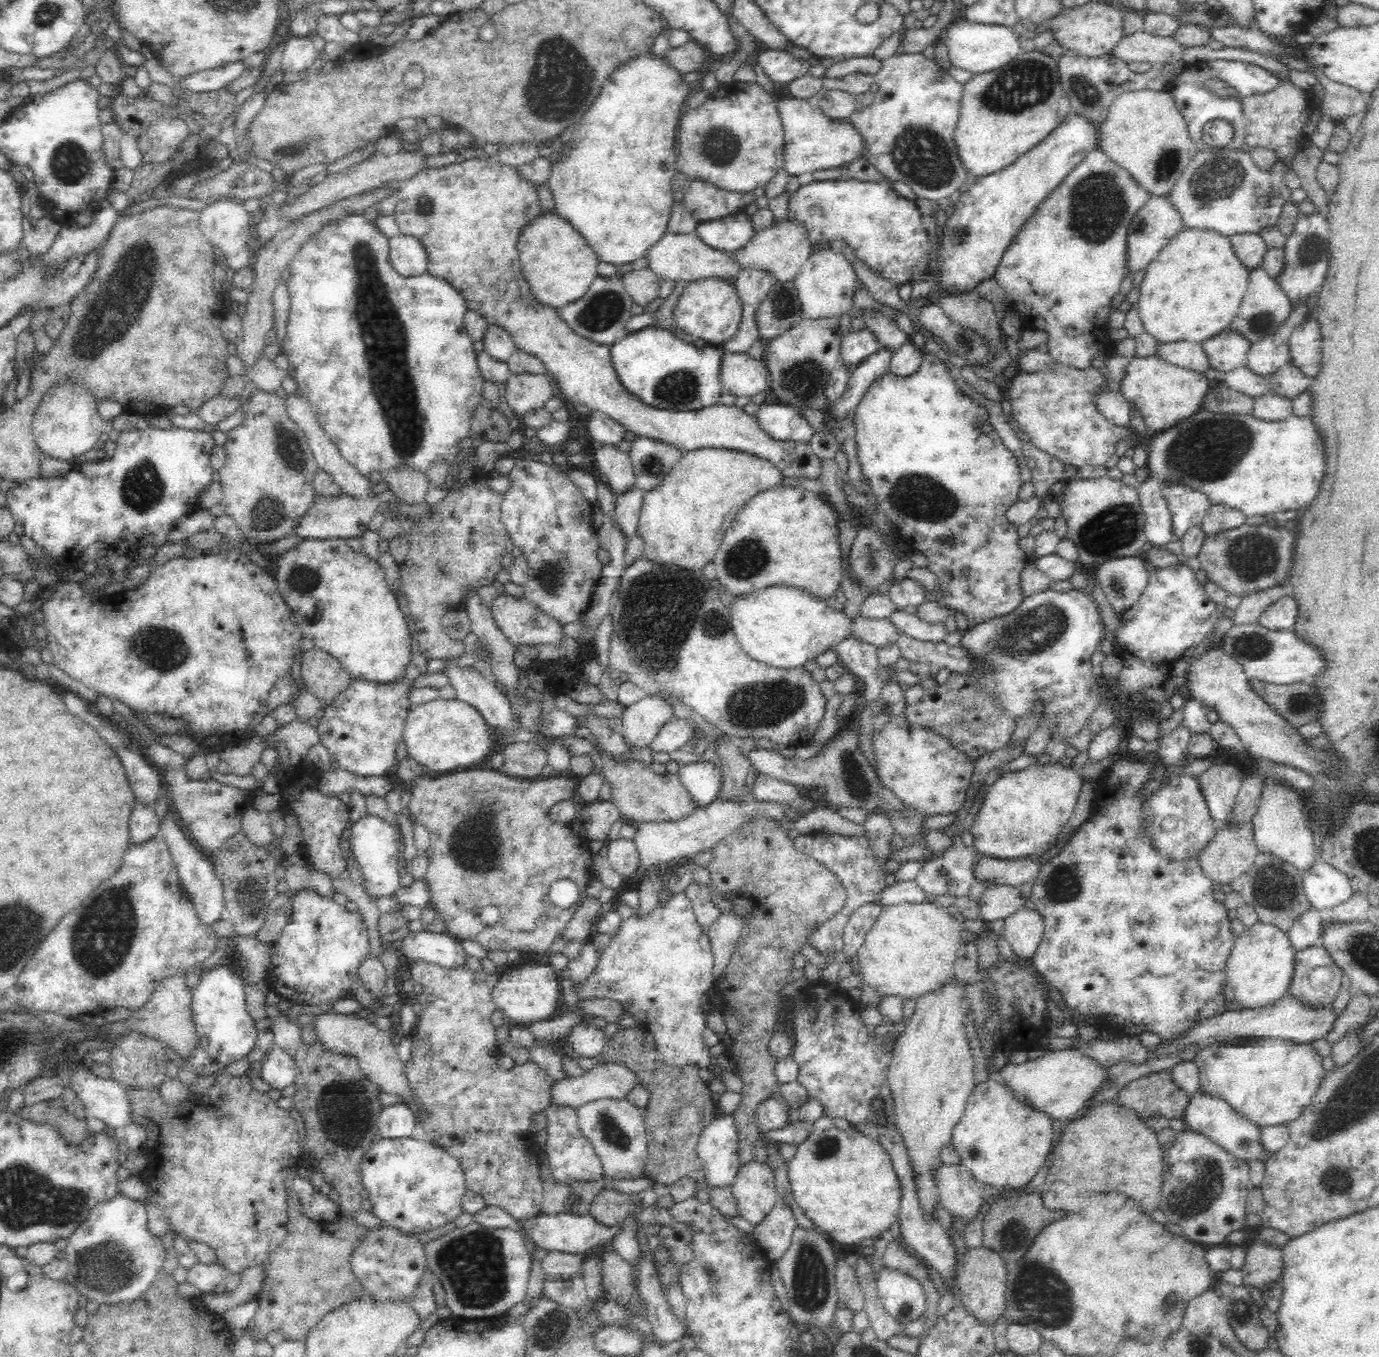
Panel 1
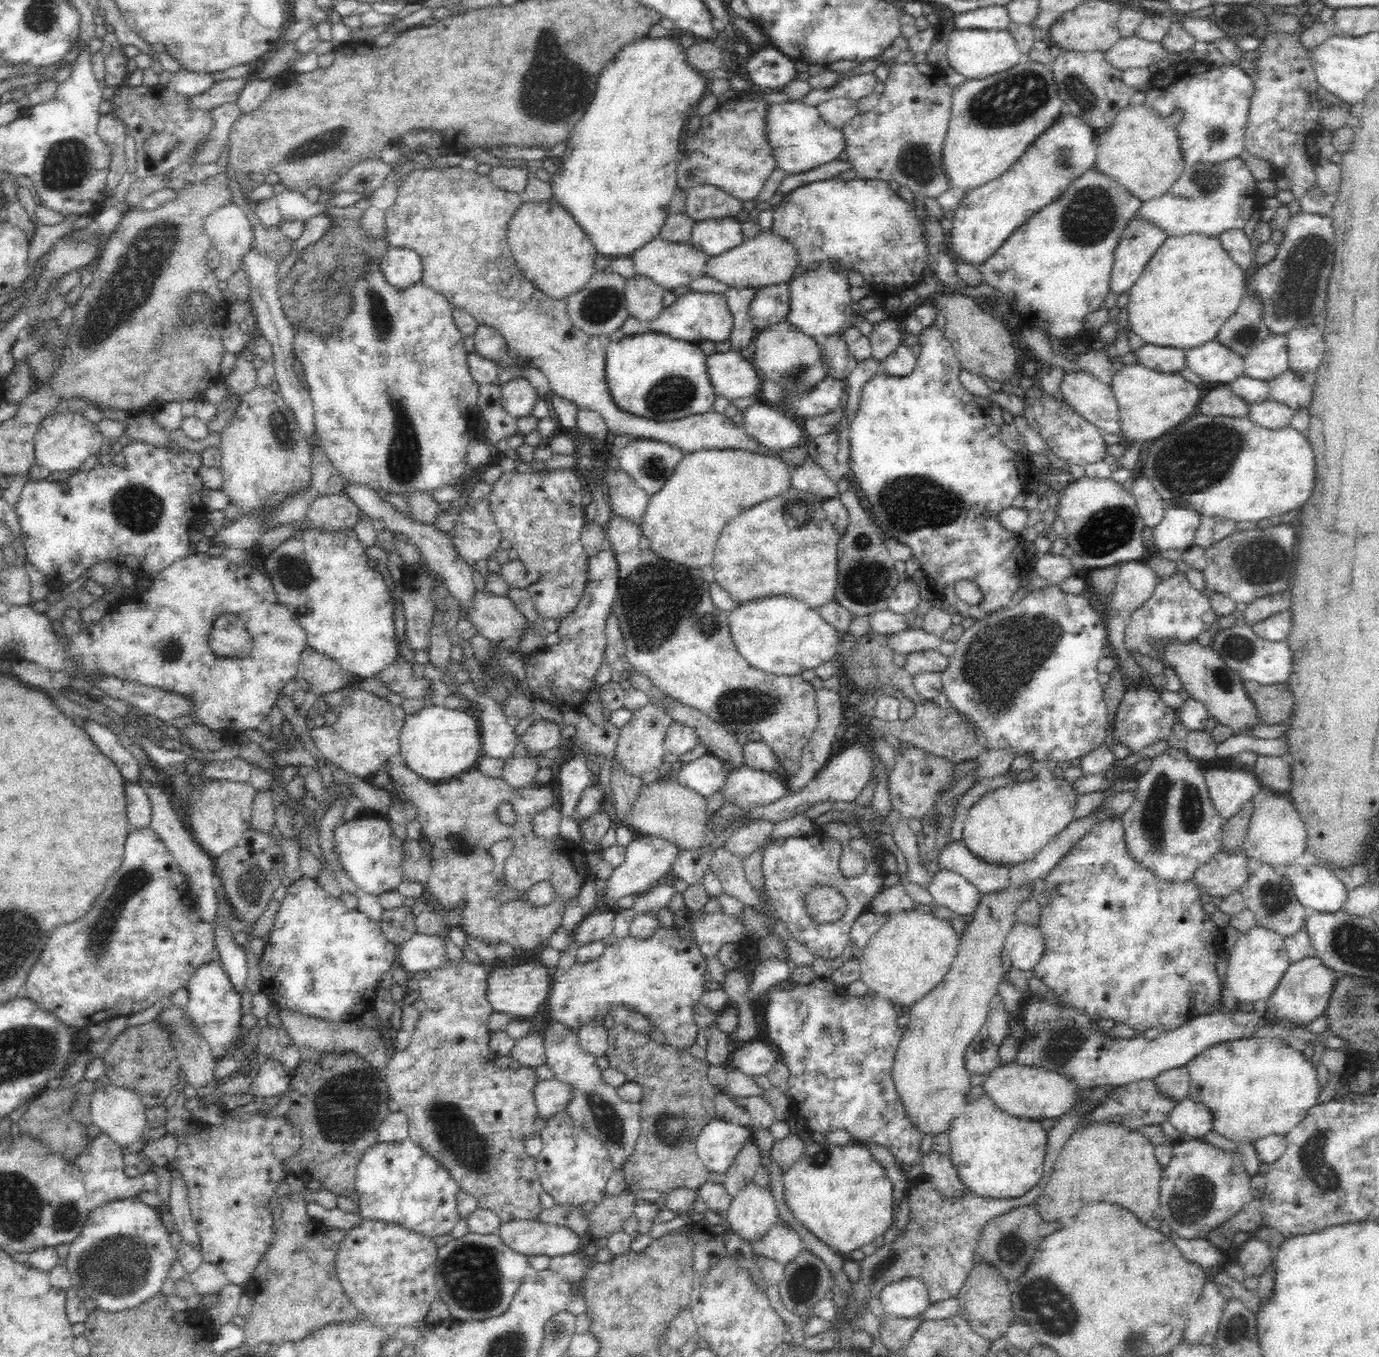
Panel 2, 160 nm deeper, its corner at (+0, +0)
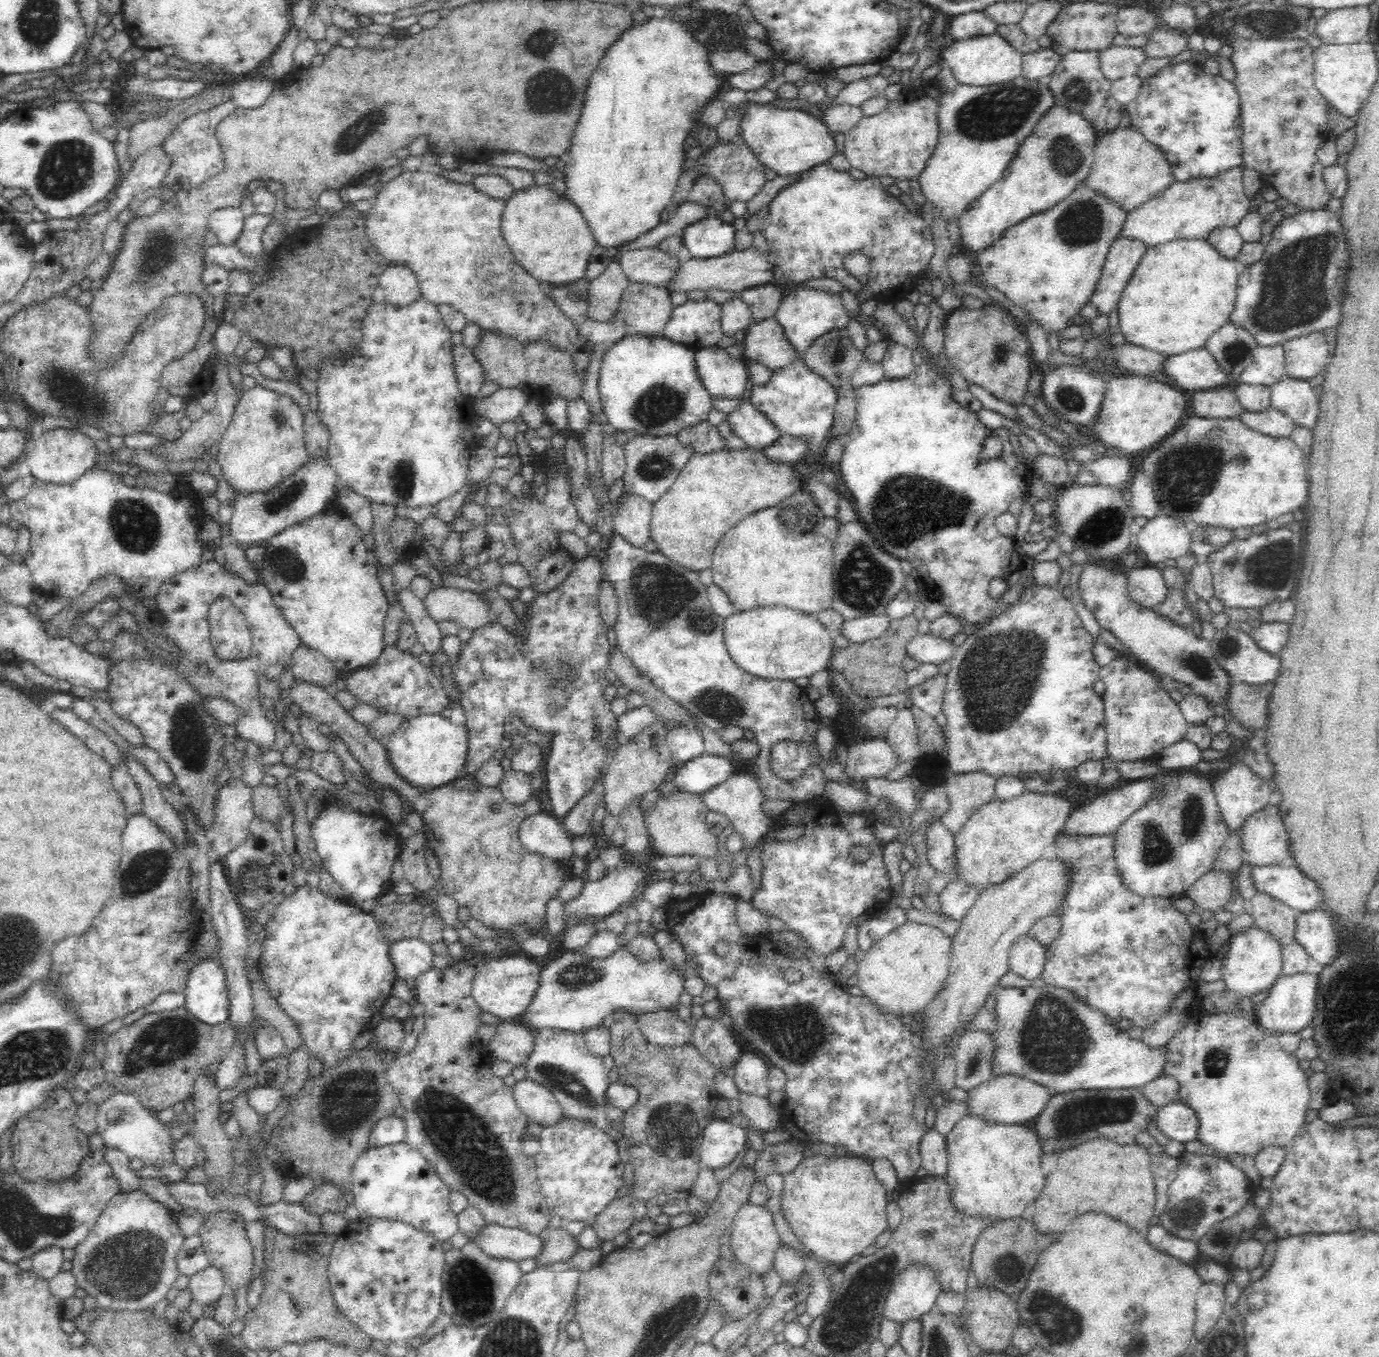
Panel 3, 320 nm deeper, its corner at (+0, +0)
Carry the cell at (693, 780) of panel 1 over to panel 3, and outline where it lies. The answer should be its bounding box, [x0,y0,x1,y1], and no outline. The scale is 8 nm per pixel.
[672,753,734,796]

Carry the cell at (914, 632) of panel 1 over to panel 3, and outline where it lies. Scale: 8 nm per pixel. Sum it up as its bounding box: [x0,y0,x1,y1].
[840,614,891,643]

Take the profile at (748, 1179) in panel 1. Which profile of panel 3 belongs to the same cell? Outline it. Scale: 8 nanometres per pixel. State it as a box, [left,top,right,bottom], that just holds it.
[729,1201,780,1274]

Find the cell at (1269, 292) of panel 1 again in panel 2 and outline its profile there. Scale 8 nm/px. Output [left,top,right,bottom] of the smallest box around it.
[1216,263,1270,356]

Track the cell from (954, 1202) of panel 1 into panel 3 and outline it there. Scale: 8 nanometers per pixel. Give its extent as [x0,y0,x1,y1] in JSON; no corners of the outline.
[920,1130,948,1177]

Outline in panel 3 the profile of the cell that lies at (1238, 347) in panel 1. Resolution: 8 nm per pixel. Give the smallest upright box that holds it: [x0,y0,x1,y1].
[1164,346,1235,392]

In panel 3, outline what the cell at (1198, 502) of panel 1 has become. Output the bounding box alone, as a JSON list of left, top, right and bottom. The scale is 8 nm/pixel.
[1137,512,1191,564]

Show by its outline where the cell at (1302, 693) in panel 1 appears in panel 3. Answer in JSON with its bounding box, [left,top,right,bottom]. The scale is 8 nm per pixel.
[1226,683,1274,732]

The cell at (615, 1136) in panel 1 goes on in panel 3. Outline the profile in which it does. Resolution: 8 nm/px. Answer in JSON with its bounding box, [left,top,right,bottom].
[524,1027,626,1142]

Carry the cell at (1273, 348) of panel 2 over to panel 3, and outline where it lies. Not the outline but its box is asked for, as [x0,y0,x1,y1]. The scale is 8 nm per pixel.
[1235,343,1287,386]

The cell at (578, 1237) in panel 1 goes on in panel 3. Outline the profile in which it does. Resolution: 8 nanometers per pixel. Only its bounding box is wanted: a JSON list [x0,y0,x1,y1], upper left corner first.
[473,1223,545,1261]

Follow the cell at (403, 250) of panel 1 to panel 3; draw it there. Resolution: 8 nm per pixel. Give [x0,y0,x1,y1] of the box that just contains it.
[375,262,421,303]

